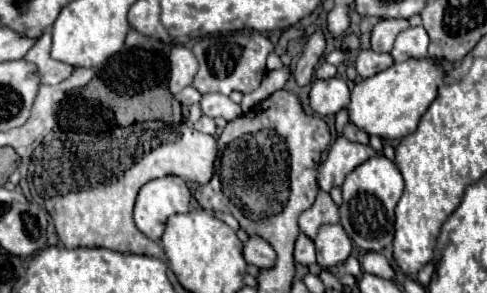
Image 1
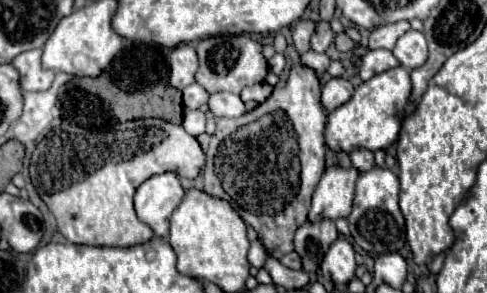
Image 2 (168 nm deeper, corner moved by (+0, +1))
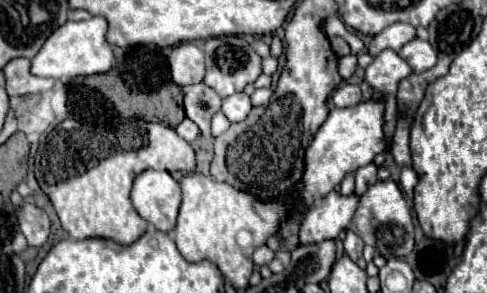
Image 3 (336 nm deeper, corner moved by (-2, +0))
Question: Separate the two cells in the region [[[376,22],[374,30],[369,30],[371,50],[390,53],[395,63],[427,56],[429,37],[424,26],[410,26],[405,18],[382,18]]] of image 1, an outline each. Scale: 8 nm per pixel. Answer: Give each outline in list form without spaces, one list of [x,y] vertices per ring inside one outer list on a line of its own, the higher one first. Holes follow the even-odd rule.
[[[382,18],[376,22],[378,24],[374,26],[374,30],[372,28],[369,30],[371,33],[371,50],[381,53],[389,53],[394,47],[398,34],[410,26],[409,20],[405,18]]]
[[[409,26],[398,34],[393,49],[389,52],[395,63],[410,58],[425,58],[429,47],[429,37],[424,26]]]

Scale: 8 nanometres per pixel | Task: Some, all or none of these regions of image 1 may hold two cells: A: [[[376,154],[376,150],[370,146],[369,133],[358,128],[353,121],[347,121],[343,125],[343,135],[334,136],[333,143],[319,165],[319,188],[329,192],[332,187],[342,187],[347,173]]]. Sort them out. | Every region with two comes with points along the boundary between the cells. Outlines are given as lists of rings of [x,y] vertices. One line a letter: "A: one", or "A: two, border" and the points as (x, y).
A: two, border (342, 135), (352, 140), (368, 143)

